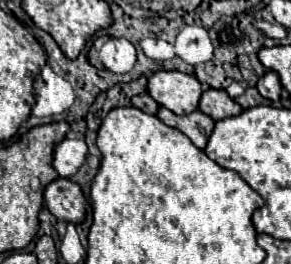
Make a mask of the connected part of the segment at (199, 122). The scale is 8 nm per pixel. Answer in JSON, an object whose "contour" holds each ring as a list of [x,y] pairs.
{"contour":[[[159,107],[157,117],[165,125],[171,125],[171,127],[179,129],[181,133],[185,133],[199,149],[203,149],[207,145],[209,135],[211,135],[213,125],[215,125],[215,121],[209,115],[201,113],[199,109],[193,111],[193,113],[189,113],[189,115],[175,115],[173,111],[169,111],[165,107]]]}

